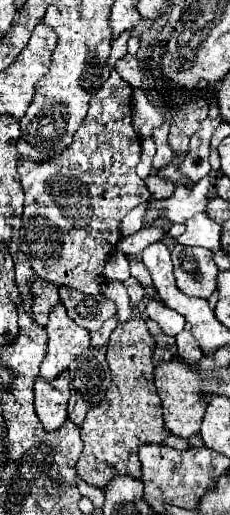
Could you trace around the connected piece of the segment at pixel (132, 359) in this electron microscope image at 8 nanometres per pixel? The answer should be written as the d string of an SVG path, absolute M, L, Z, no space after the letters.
M131 318L123 326L115 328L107 344L107 364L111 370L111 384L103 404L91 408L91 414L81 424L83 452L77 462L77 474L81 480L95 488L105 488L113 476L133 476L141 480L141 464L137 450L143 444L173 446L187 450L187 438L179 438L165 428L161 400L153 382L151 356L155 352L155 340L149 334L145 320Z

